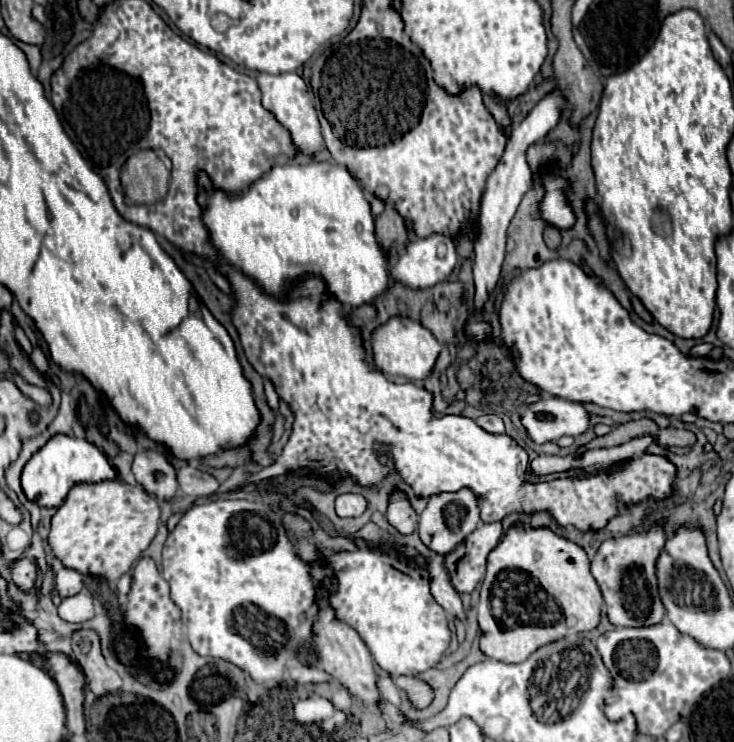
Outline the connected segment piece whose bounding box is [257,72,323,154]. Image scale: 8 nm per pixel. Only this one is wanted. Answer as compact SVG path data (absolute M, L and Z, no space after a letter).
M287 72L287 74L259 74L257 76L257 84L259 90L263 94L263 106L275 114L275 118L291 132L293 144L307 152L307 154L315 154L323 148L323 138L321 138L321 126L317 120L317 110L311 104L309 92L307 92L307 84L305 80L295 74L295 72Z

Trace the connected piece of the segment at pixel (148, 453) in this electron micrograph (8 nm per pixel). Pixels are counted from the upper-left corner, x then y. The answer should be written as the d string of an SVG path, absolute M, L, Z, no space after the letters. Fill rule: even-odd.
M145 450L135 454L131 466L137 482L159 500L171 500L177 492L177 470L167 460L165 454L155 450Z

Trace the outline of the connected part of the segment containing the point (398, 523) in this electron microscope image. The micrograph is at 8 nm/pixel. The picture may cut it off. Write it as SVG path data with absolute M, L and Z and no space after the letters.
M397 492L391 502L389 502L389 508L387 508L387 520L389 524L403 536L407 534L413 534L417 530L417 522L419 522L419 516L415 514L415 510L411 508L411 504L407 502L407 498Z

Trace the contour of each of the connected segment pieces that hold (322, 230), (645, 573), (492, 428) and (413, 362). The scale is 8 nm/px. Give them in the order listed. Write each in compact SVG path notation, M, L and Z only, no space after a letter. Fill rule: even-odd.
M331 162L275 166L247 192L235 198L221 190L213 190L203 172L199 174L199 184L203 186L199 204L203 206L203 222L211 232L211 244L229 264L253 278L267 294L283 296L287 288L303 274L321 276L327 282L327 290L345 308L357 308L373 302L377 296L389 290L389 256L377 242L371 204L365 200L359 180L355 180L347 168Z
M655 526L645 534L605 540L597 550L595 558L591 560L591 574L599 584L607 618L613 626L643 628L663 622L665 608L659 596L659 584L655 576L655 560L659 560L663 544L665 544L663 528Z
M483 414L483 416L479 416L475 422L477 422L483 430L487 430L487 432L495 432L495 434L505 432L505 424L503 424L503 420L501 420L499 414Z
M395 316L387 324L383 324L375 330L371 352L373 352L375 368L379 368L389 378L395 376L401 380L411 380L411 382L423 384L433 372L433 366L441 354L441 344L431 334L431 330L427 330L421 322L403 318L403 316Z

